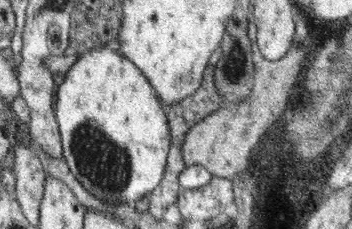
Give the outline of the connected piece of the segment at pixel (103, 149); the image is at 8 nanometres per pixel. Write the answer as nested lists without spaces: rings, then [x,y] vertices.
[[[106,46],[92,48],[85,54],[79,53],[77,62],[71,67],[68,73],[60,77],[57,87],[54,110],[62,139],[62,155],[71,171],[71,175],[73,175],[95,199],[100,199],[101,201],[108,201],[108,203],[121,203],[122,201],[123,203],[127,203],[127,205],[134,206],[135,201],[139,201],[141,197],[148,197],[149,193],[162,183],[165,165],[167,165],[167,152],[169,151],[171,136],[167,113],[165,109],[163,109],[163,106],[161,106],[161,102],[159,102],[159,98],[157,98],[157,94],[155,94],[155,89],[152,88],[149,80],[141,74],[141,70],[139,70],[135,64],[131,64],[129,60],[125,60],[125,58],[119,54],[119,51],[112,51],[112,49],[106,48]]]

